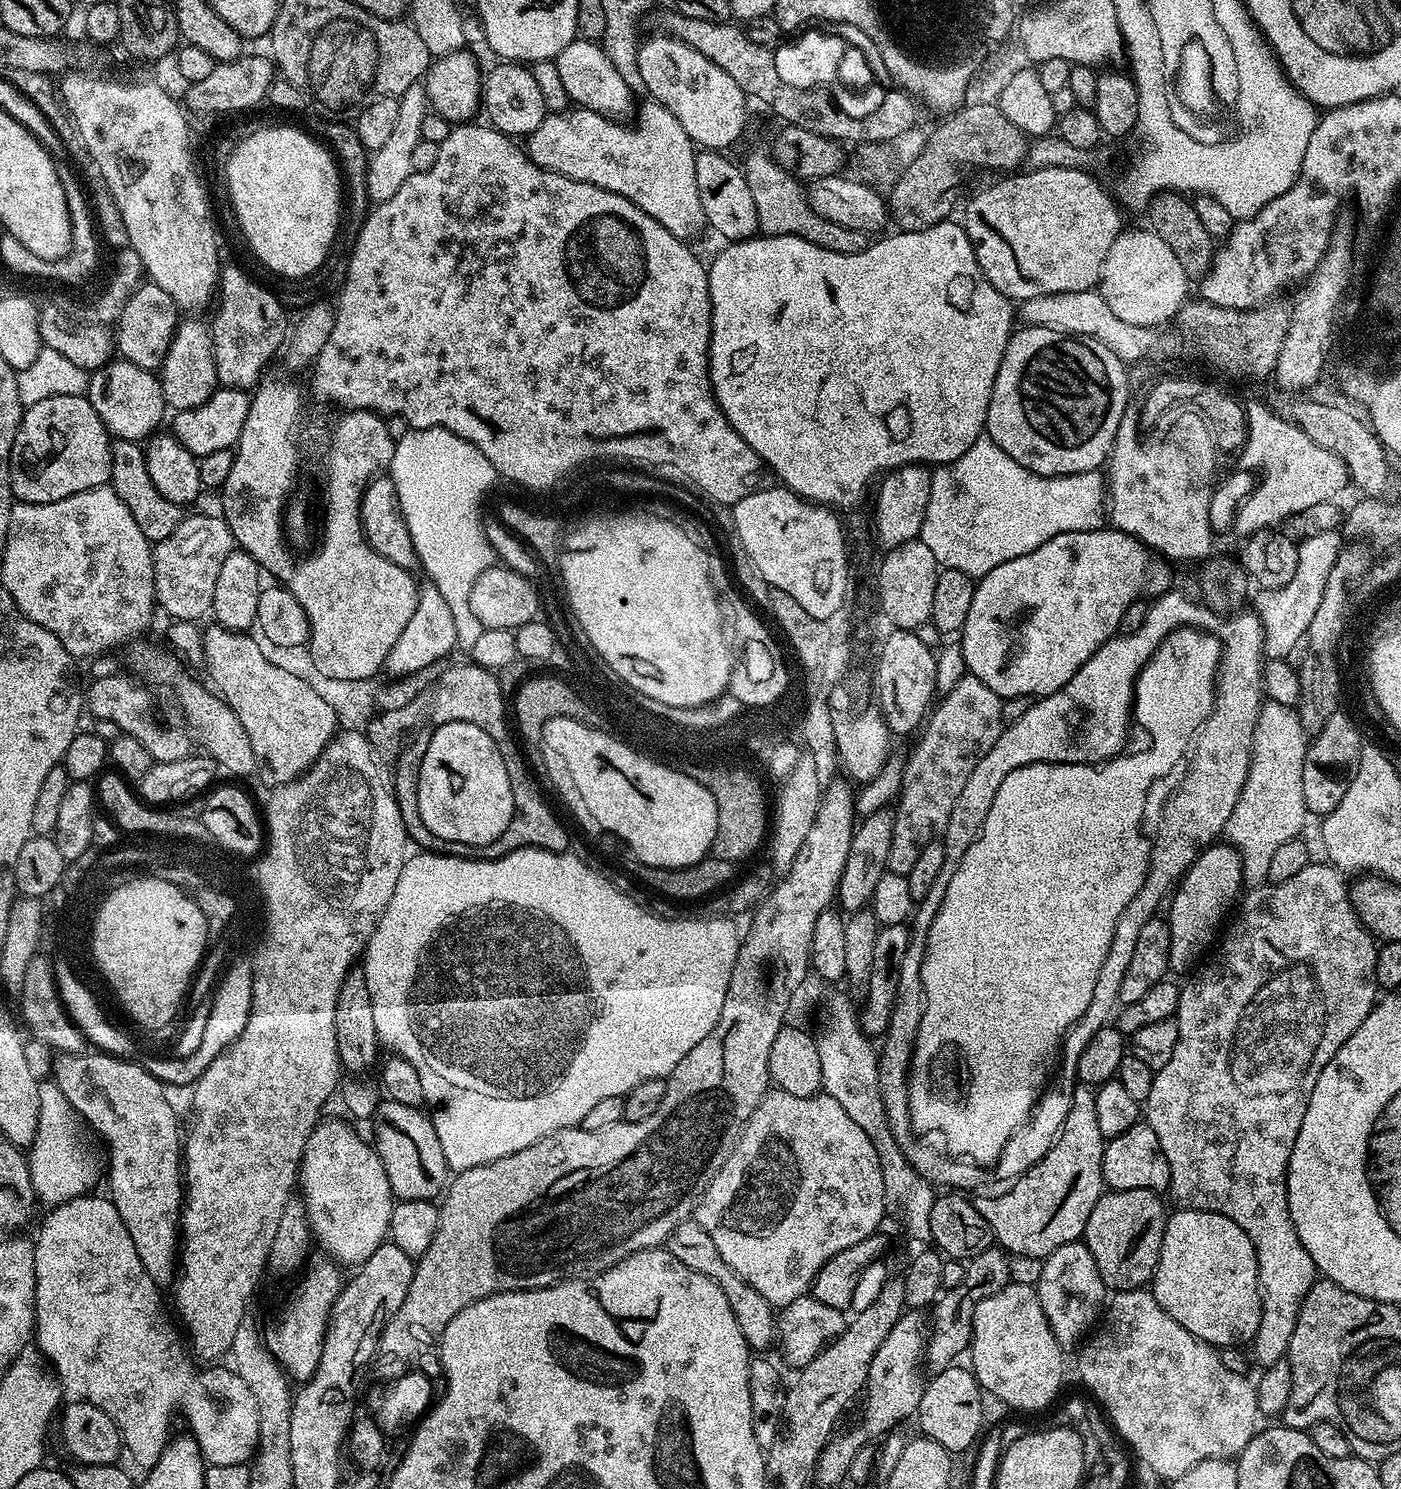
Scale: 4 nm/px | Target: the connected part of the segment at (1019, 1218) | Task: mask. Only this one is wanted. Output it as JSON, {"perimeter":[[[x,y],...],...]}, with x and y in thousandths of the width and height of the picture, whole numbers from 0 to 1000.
{"perimeter":[[[769,727],[759,758],[748,774],[731,790],[722,793],[717,801],[696,804],[698,815],[704,818],[710,835],[722,844],[746,845],[756,837],[773,831],[778,813],[781,813],[784,805],[789,800],[787,788],[789,766],[787,759],[784,759],[782,737],[777,729]]]}

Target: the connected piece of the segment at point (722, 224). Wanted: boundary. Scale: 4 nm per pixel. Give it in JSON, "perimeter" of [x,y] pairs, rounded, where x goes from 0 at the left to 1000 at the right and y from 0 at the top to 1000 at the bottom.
{"perimeter":[[[500,101],[497,103],[497,122],[498,122],[498,133],[501,133],[502,147],[506,154],[509,153],[514,158],[517,158],[517,162],[536,161],[542,156],[541,141],[538,140],[538,132],[535,130],[535,125],[531,119],[530,112],[525,110],[514,101]]]}

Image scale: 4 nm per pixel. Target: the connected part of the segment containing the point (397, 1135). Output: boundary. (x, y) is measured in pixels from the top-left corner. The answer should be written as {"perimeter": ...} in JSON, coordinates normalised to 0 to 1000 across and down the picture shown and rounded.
{"perimeter":[[[276,737],[272,739],[268,744],[267,770],[276,786],[281,804],[283,807],[310,807],[321,794],[321,785],[318,780],[318,775],[315,775],[315,767],[313,767],[308,749],[287,740],[281,740]]]}

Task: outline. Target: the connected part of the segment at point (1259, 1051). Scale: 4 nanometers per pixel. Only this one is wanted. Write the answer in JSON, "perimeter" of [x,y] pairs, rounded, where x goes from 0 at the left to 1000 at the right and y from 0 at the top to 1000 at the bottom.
{"perimeter":[[[934,579],[931,583],[926,584],[926,587],[924,587],[924,590],[918,590],[918,592],[903,592],[899,595],[894,595],[890,597],[891,602],[889,602],[889,599],[887,604],[884,605],[884,612],[882,613],[882,615],[883,615],[882,619],[881,619],[879,621],[878,621],[879,620],[876,621],[876,623],[877,623],[877,627],[875,627],[875,623],[875,625],[873,627],[873,629],[874,628],[874,632],[872,632],[873,629],[870,632],[870,634],[872,633],[871,637],[869,637],[869,634],[867,639],[864,640],[864,642],[866,641],[865,645],[864,645],[863,647],[857,647],[856,649],[847,656],[849,658],[847,660],[844,659],[838,683],[839,688],[841,689],[841,700],[838,702],[838,708],[835,711],[835,713],[832,713],[832,716],[829,716],[825,720],[824,729],[821,729],[821,735],[818,739],[818,754],[822,757],[824,762],[827,762],[827,767],[829,770],[829,775],[832,775],[832,780],[835,783],[835,801],[837,801],[837,805],[840,806],[840,809],[846,811],[862,811],[864,814],[875,815],[875,818],[884,821],[884,823],[887,823],[887,826],[889,826],[889,829],[895,834],[895,839],[898,845],[898,858],[899,859],[899,887],[898,888],[898,896],[892,901],[892,908],[895,911],[896,915],[897,913],[899,917],[911,916],[912,914],[919,911],[919,905],[921,904],[921,896],[924,896],[924,891],[926,888],[926,880],[929,877],[929,874],[932,872],[935,864],[941,858],[938,845],[935,844],[932,839],[932,837],[928,833],[926,826],[921,818],[921,813],[919,812],[919,781],[921,780],[921,775],[924,772],[924,767],[926,764],[926,759],[929,759],[929,751],[932,751],[932,743],[935,740],[935,735],[938,732],[938,727],[941,727],[941,721],[945,718],[946,713],[949,713],[949,711],[952,711],[952,708],[955,708],[955,705],[961,700],[964,697],[964,694],[966,694],[966,692],[969,692],[969,689],[972,689],[975,681],[978,681],[979,676],[984,673],[984,662],[982,660],[983,632],[981,631],[980,627],[977,626],[976,624],[974,623],[974,620],[971,619],[971,615],[968,612],[968,609],[965,607],[963,592],[959,592],[959,590],[961,590],[960,586],[950,580],[944,580],[945,580],[939,580],[939,579]]]}

